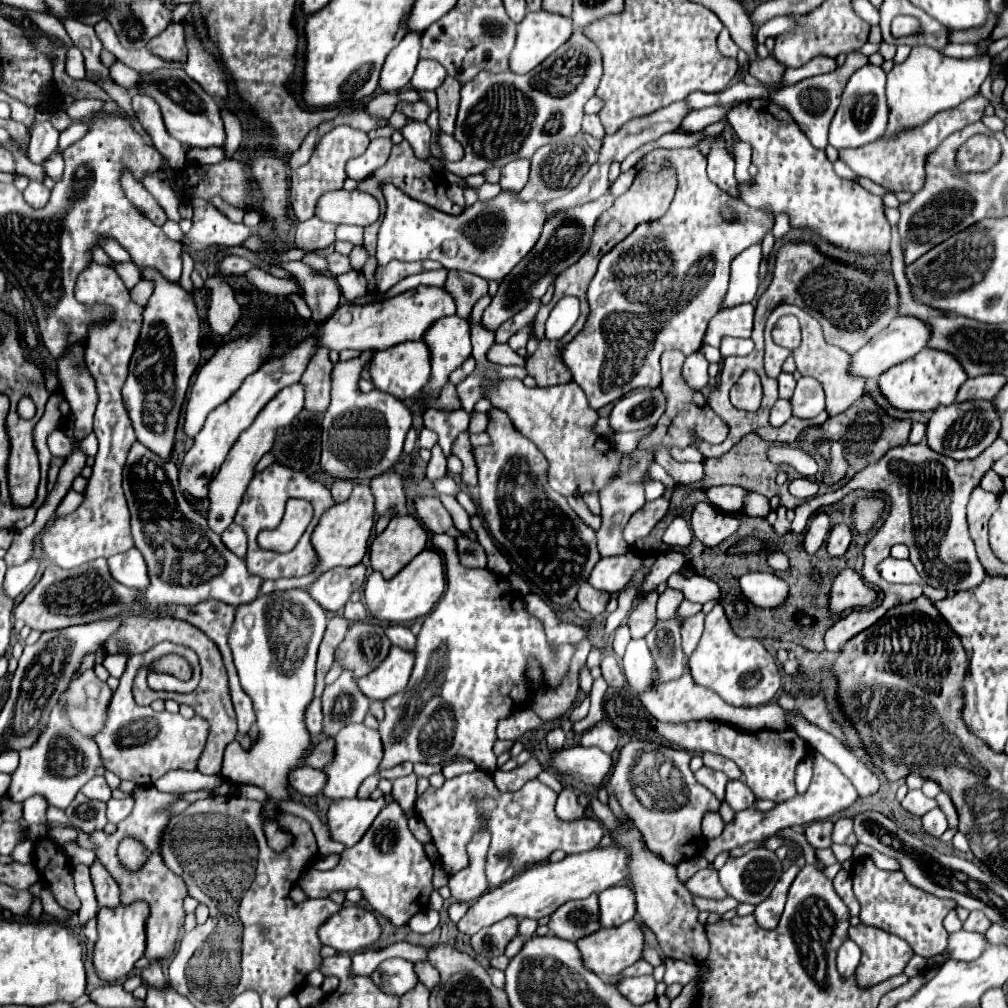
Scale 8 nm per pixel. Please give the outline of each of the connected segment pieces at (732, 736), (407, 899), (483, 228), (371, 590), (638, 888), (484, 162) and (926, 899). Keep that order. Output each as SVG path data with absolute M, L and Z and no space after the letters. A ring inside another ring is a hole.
M692 720L692 722L656 722L654 724L656 732L664 736L668 742L692 752L692 754L720 754L738 764L742 771L746 784L742 780L730 780L726 786L726 804L734 812L746 810L754 806L756 798L758 800L772 800L772 802L784 802L794 798L796 788L794 788L794 768L796 764L808 754L808 744L794 734L793 728L787 728L782 732L774 730L758 730L758 732L744 732L738 730L726 722L718 720ZM756 794L756 796L754 796Z
M390 802L376 816L374 824L368 828L364 840L360 842L364 842L362 852L358 852L358 846L346 848L340 854L340 864L334 870L306 870L300 878L304 894L308 898L328 898L336 890L360 888L376 912L390 918L396 926L406 924L412 914L428 906L428 896L432 892L432 862L428 860L424 846L408 830L404 812L398 802Z
M382 182L380 190L386 200L386 214L378 230L378 266L392 260L438 260L448 270L464 270L486 280L500 282L538 242L546 222L544 204L520 202L516 192L502 190L490 202L476 202L458 216L448 216L432 206L416 202L402 194L390 182Z
M424 548L408 566L404 566L394 578L386 580L380 572L372 572L364 586L366 606L372 616L392 624L406 624L426 616L446 590L446 568L440 550Z
M634 828L632 832L612 832L614 844L628 846L630 850L630 876L634 882L638 916L654 932L656 942L664 958L684 960L688 964L702 964L708 958L708 938L704 936L704 924L698 922L698 908L694 906L692 894L676 876L676 866L670 866L650 854L642 844L642 834Z
M574 30L572 38L556 50L550 58L546 58L536 70L528 74L512 74L512 72L480 72L472 82L464 84L460 94L460 110L456 118L456 130L454 138L464 146L464 158L456 164L462 164L462 170L472 174L480 174L492 166L506 166L508 162L516 158L532 158L532 154L546 144L562 142L564 138L572 138L580 132L582 116L584 116L584 104L594 96L598 82L602 76L602 60L598 48L584 38L580 30Z
M856 860L852 868L852 882L854 882L854 894L860 902L860 920L862 924L876 926L882 930L888 930L890 934L900 936L906 940L914 954L932 958L936 954L942 954L948 946L948 932L942 926L944 916L956 906L952 900L934 898L932 894L914 888L904 874L880 870L874 866L872 860Z

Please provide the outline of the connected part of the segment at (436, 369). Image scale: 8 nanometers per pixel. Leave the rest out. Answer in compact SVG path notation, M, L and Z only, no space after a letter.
M446 316L446 318L440 318L436 320L436 324L428 330L428 334L424 334L424 342L430 346L430 352L432 352L432 374L430 374L430 380L428 384L424 386L422 390L422 396L420 398L420 412L424 414L426 408L428 408L428 400L434 400L438 398L440 390L446 386L450 374L466 360L472 356L472 346L470 346L470 324L468 320L460 318L460 316Z

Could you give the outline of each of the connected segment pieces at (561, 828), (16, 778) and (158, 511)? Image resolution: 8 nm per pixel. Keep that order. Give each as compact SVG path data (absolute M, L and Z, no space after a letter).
M474 770L470 774L460 774L446 780L440 788L428 788L416 800L416 814L424 820L432 834L432 842L438 848L440 862L448 876L460 872L468 866L466 844L480 830L488 830L492 836L488 850L486 874L492 888L500 882L508 882L526 868L548 860L554 850L564 850L566 854L580 854L592 850L600 844L604 832L602 824L594 818L578 818L576 822L564 822L554 812L556 792L538 780L526 782L518 792L498 792L492 776L484 770Z
M56 706L50 714L48 728L38 738L38 742L20 752L20 766L12 774L10 788L6 792L8 800L22 804L34 794L42 794L48 798L50 804L56 808L68 808L78 790L96 774L104 774L104 766L100 762L98 746L92 738L84 738L80 732L76 732L66 718L60 716L60 706Z
M140 442L132 444L132 450L128 452L126 466L124 466L124 494L130 508L130 526L132 526L132 540L134 548L138 548L146 560L148 566L148 578L150 586L144 590L138 590L138 600L142 606L142 612L156 614L162 606L194 606L196 602L204 600L218 600L232 606L242 606L252 602L258 596L262 580L248 574L246 562L238 556L234 556L220 540L216 532L210 530L204 514L200 514L188 500L188 494L180 490L178 484L178 468L172 460L162 460L156 454L152 454L146 446Z

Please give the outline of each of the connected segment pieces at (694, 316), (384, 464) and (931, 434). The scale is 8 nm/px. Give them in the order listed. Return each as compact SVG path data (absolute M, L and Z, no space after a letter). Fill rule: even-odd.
M658 148L642 156L642 160L634 168L636 172L674 170L678 186L676 196L664 218L638 226L636 232L614 246L608 254L604 254L598 264L598 272L588 288L590 316L586 320L586 326L562 350L564 364L570 368L574 382L578 382L588 394L588 402L594 410L616 402L630 390L660 386L662 352L680 350L688 356L700 350L706 326L710 318L722 308L722 300L728 292L732 260L754 242L762 242L764 234L774 224L772 216L748 208L744 202L734 200L714 182L710 182L706 174L706 158L696 148ZM726 208L736 216L734 220L724 218L722 212Z
M366 350L352 360L338 360L332 366L332 400L324 414L322 470L334 478L372 480L374 476L394 468L402 454L404 436L412 426L412 414L398 398L380 390L372 390L368 394L360 392L360 374L372 360L372 354L372 350Z
M972 400L972 402L956 402L952 406L938 406L926 428L928 446L944 456L964 460L976 458L982 454L1000 434L1000 416L992 400Z

